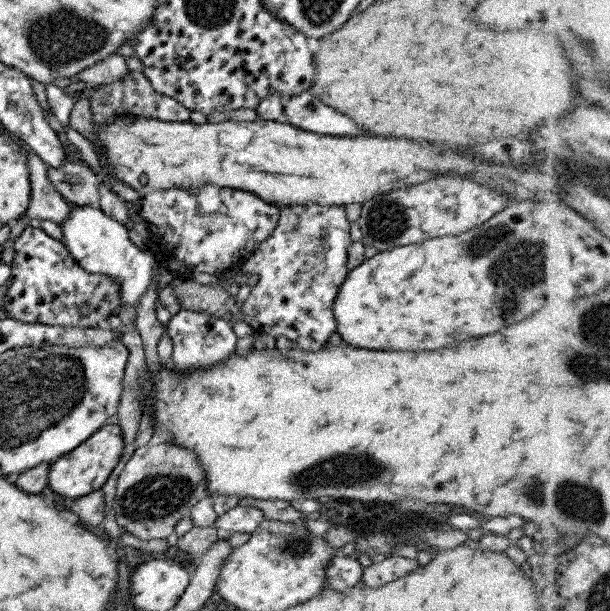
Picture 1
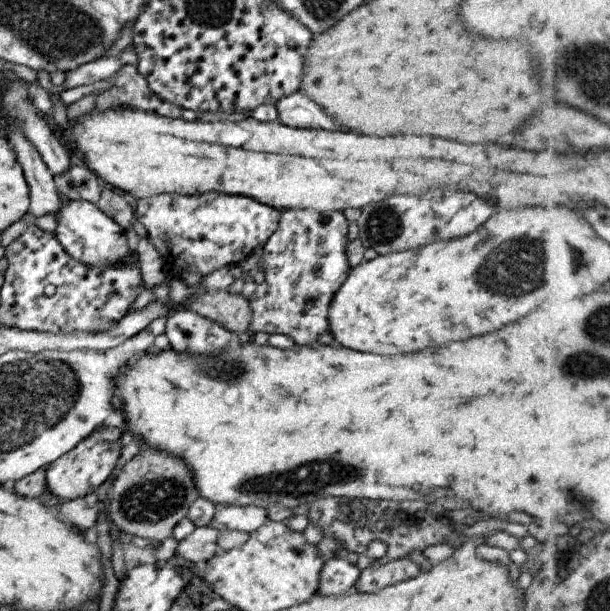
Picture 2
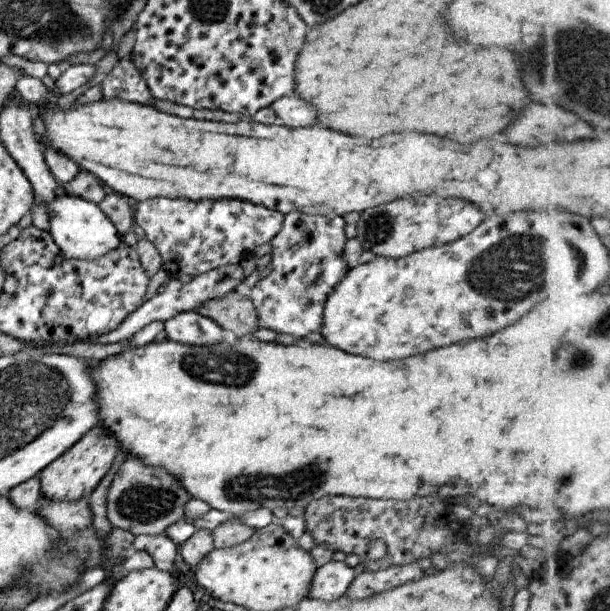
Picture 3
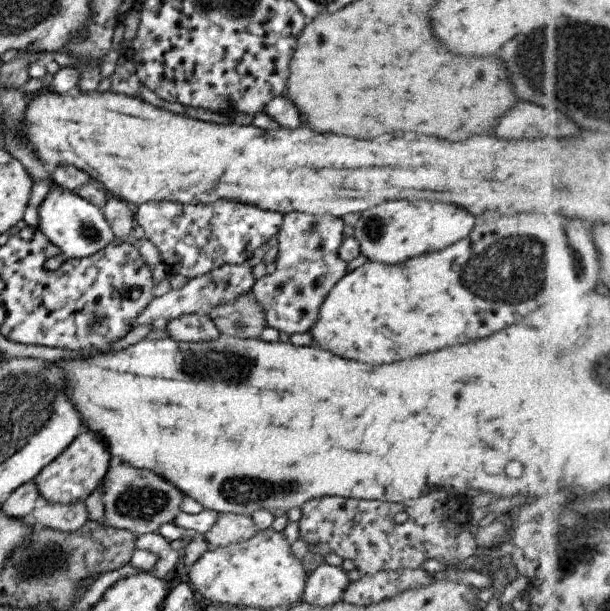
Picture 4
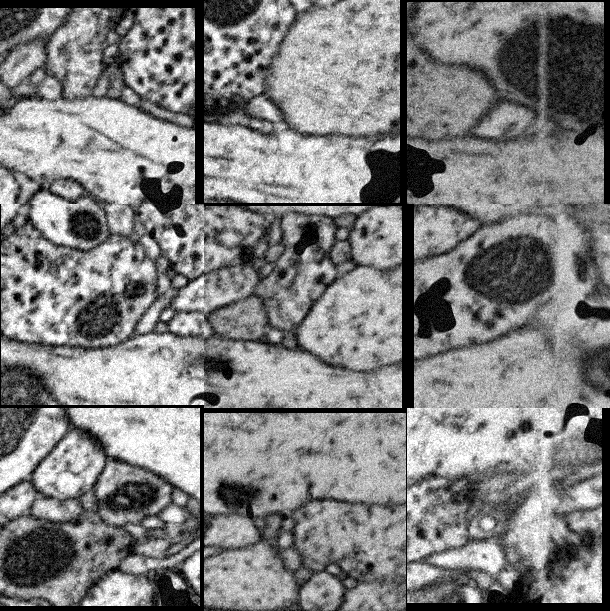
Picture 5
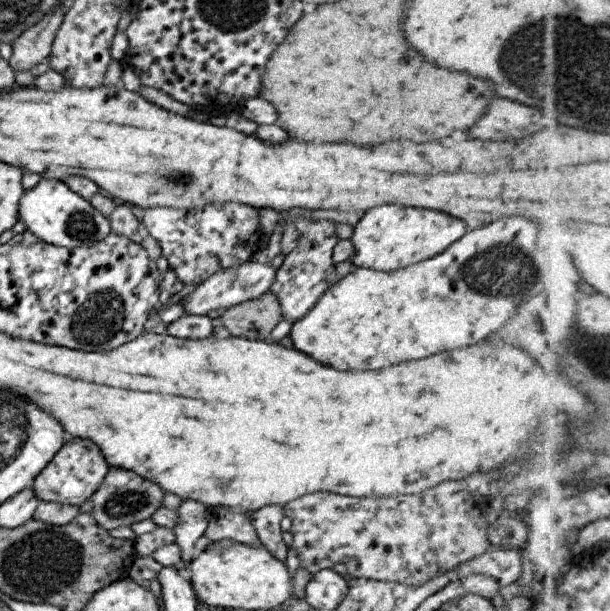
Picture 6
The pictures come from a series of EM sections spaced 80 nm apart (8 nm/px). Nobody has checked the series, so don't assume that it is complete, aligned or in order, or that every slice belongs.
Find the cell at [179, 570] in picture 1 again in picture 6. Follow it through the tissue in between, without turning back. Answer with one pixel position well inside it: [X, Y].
[119, 609]

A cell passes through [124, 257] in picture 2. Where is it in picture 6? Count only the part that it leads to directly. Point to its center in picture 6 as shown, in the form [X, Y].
[50, 210]

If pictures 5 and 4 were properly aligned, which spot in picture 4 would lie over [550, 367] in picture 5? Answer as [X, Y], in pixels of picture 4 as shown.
[543, 367]

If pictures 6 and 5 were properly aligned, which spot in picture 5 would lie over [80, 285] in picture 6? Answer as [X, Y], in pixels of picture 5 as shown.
[80, 282]

